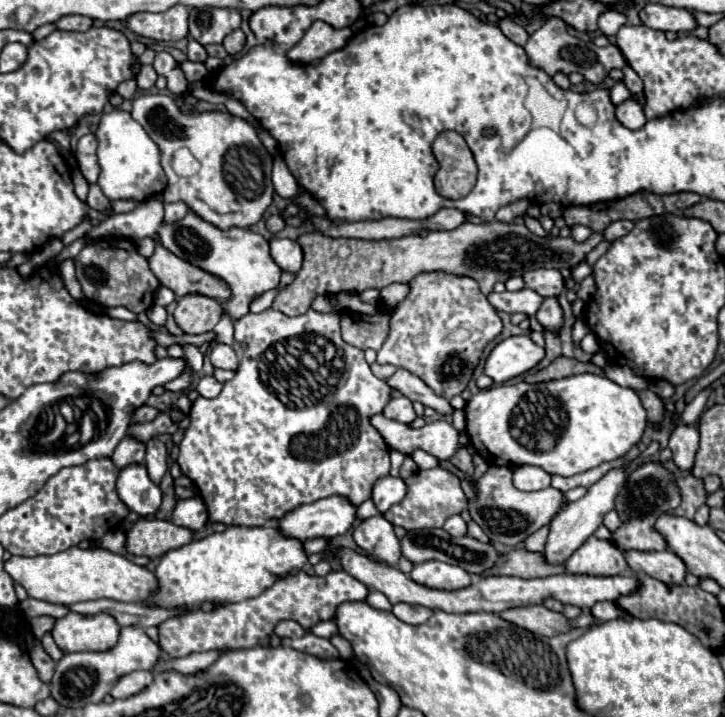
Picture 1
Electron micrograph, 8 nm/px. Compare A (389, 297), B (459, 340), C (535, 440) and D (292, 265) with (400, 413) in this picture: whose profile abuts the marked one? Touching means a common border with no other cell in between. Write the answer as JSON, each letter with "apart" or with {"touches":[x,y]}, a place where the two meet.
{"A":"apart","B":"apart","C":"apart","D":"apart"}

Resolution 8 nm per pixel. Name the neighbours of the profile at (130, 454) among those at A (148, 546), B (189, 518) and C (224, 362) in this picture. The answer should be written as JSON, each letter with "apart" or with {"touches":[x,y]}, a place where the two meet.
{"A":"apart","B":"apart","C":"apart"}

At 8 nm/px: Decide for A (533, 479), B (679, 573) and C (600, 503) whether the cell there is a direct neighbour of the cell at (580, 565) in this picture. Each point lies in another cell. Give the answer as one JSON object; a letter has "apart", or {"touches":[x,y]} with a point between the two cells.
{"A":"apart","B":{"touches":[626,561]},"C":{"touches":[578,547]}}

